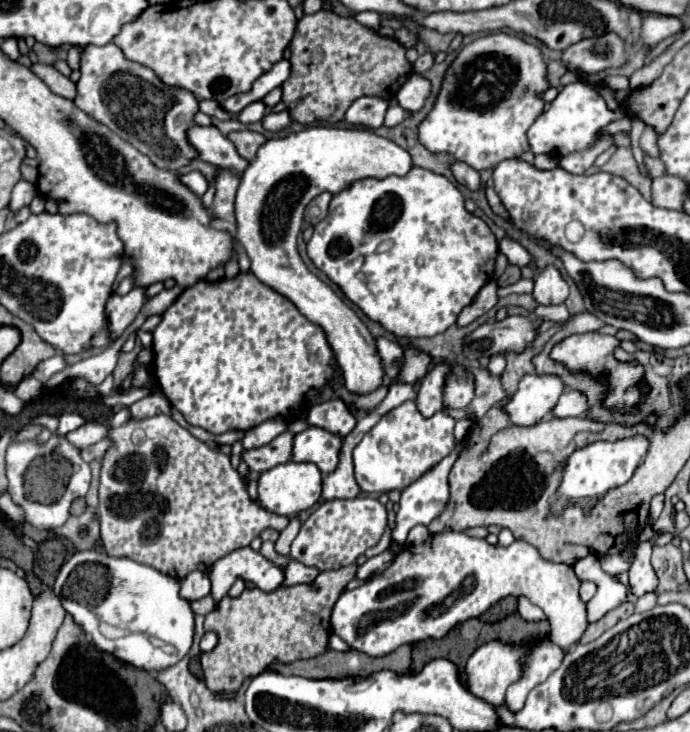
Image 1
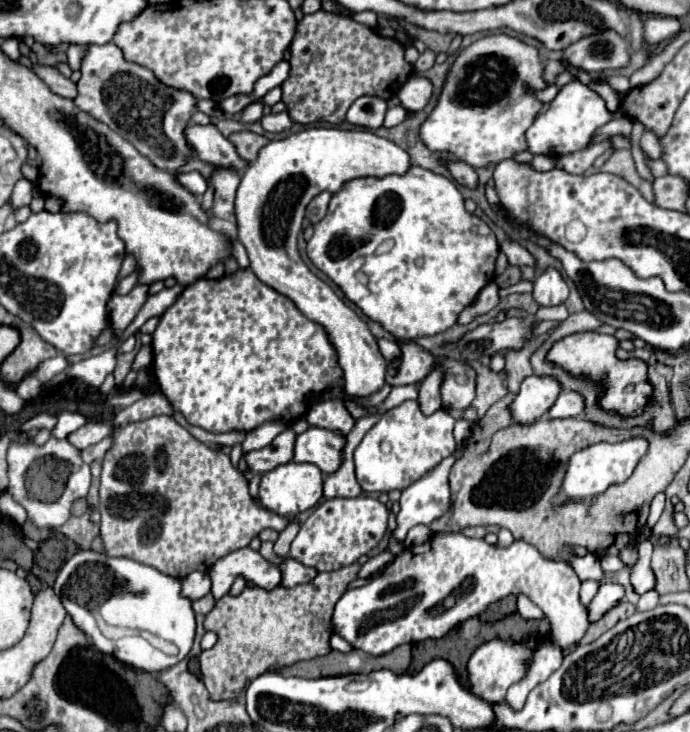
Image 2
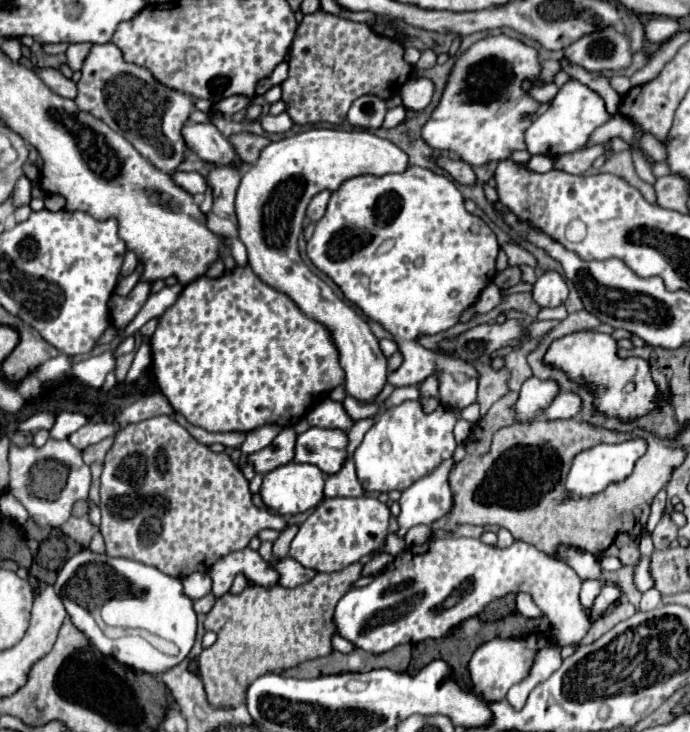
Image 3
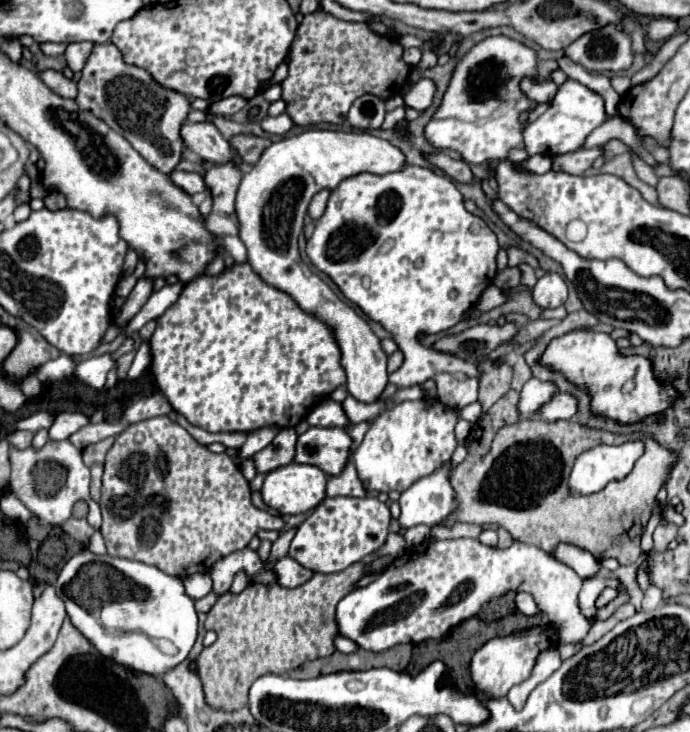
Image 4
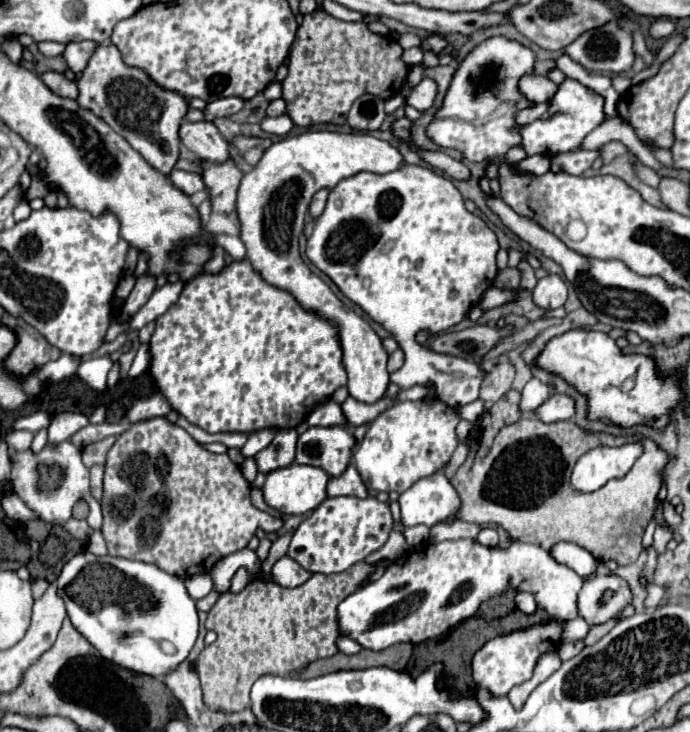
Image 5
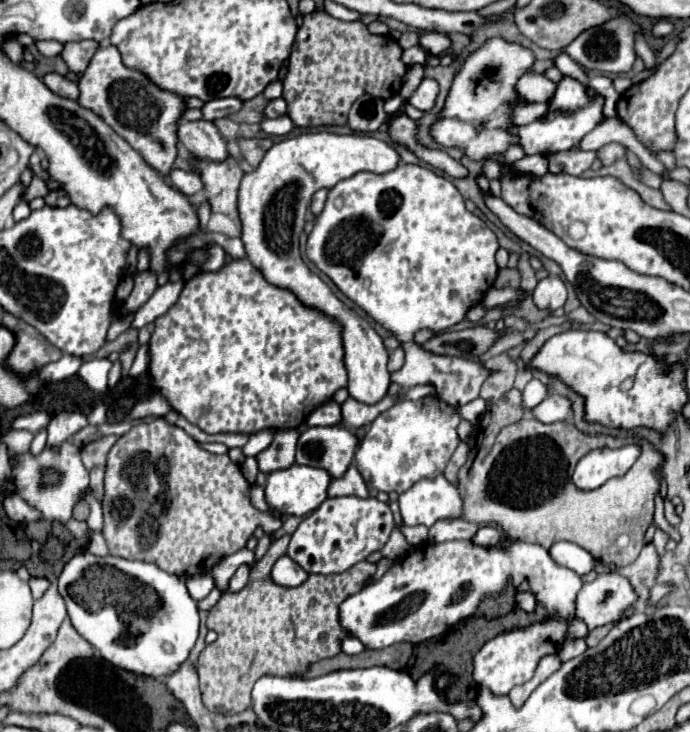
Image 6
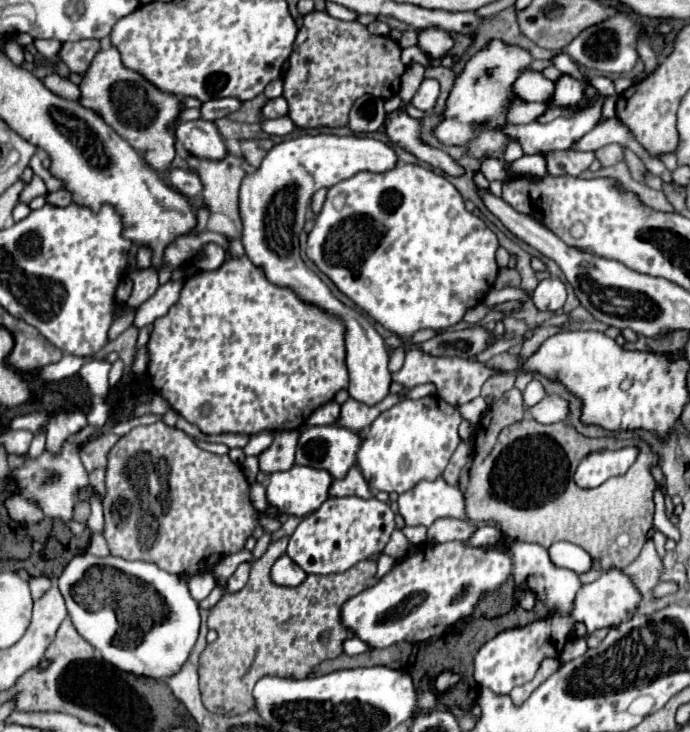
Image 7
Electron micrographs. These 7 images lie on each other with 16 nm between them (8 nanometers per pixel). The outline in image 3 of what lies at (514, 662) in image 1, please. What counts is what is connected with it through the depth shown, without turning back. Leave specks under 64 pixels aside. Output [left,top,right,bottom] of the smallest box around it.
[468,634,552,702]

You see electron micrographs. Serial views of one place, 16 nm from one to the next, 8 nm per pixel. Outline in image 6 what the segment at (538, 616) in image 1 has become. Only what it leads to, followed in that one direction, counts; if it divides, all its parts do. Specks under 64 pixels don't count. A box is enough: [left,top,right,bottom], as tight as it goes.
[516,592,536,612]

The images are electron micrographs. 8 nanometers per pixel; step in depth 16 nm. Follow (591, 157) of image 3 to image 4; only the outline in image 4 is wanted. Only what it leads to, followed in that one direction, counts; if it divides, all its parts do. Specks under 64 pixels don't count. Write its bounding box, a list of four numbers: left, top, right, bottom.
[552,146,604,174]

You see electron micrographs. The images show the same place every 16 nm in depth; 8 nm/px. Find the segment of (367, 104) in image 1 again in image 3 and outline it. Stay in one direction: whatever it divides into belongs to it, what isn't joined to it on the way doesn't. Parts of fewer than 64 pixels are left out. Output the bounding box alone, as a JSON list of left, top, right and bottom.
[346,96,386,130]

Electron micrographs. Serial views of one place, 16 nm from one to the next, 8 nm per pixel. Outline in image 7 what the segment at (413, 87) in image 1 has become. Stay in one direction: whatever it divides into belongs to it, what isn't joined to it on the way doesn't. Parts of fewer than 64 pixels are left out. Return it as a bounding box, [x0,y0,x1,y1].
[410,80,440,110]

